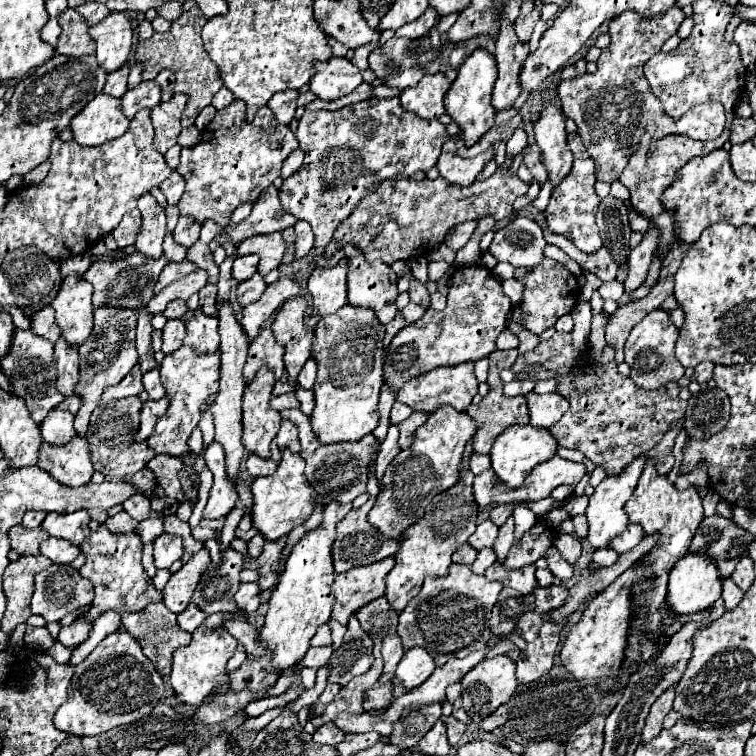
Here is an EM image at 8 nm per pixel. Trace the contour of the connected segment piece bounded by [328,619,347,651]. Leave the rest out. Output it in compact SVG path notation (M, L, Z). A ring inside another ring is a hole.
M330 619L328 621L328 624L331 627L332 632L333 651L337 651L337 647L341 647L342 645L343 637L346 633L347 628L334 619Z

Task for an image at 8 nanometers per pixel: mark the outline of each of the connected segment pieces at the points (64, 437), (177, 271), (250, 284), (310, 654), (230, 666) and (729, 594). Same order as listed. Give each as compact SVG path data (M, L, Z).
M61 409L49 411L49 415L45 415L43 423L39 425L39 429L41 429L43 439L51 445L63 445L71 437L77 435L73 429L73 415L69 411L61 411Z
M187 259L181 261L181 263L167 263L167 267L161 271L161 275L155 283L155 293L159 293L165 285L169 285L175 279L185 277L189 271L195 271L195 269L197 269L197 265L193 261L187 261Z
M255 273L251 279L239 283L239 287L237 287L237 301L245 307L245 305L257 301L257 299L263 295L265 287L267 287L267 285L265 285L265 281L263 281L263 275L261 275L261 273Z
M311 647L305 655L305 659L301 661L301 667L319 669L329 661L329 657L331 657L331 647Z
M239 645L237 651L235 651L235 655L233 655L233 657L229 659L229 663L227 663L227 669L225 669L227 675L231 675L231 673L233 673L233 671L235 671L243 661L245 661L245 657L247 657L247 655L245 655L245 647Z
M725 579L723 581L723 599L725 599L725 609L729 611L739 605L739 601L743 599L743 591L731 579Z

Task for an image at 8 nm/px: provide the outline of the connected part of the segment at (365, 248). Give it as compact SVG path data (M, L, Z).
M507 155L505 163L497 167L497 171L485 181L473 181L467 187L449 185L443 177L437 179L399 179L399 181L385 181L377 191L365 195L349 219L337 225L337 231L329 245L325 247L325 257L333 257L345 245L353 245L371 261L381 259L383 263L393 265L395 261L413 261L419 257L427 257L429 251L437 249L447 233L465 223L469 219L487 217L491 215L495 221L513 213L513 201L519 195L525 195L529 183L521 181L517 175L511 173L513 155Z

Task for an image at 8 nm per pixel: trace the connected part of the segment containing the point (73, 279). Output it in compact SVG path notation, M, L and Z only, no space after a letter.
M71 273L63 277L61 289L51 301L51 307L55 309L55 323L61 327L61 337L71 347L85 343L85 339L89 339L89 331L93 331L91 293L91 283L83 281L81 275Z

